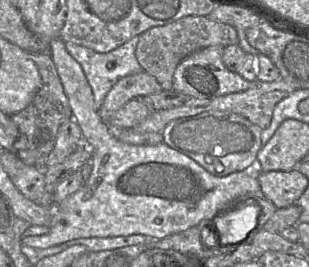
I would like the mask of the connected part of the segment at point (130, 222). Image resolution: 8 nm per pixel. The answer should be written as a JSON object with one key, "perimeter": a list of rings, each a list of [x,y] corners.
{"perimeter":[[[54,38],[49,42],[49,54],[56,66],[64,92],[72,111],[72,118],[82,131],[83,145],[92,153],[92,172],[89,179],[74,194],[58,205],[53,205],[53,218],[49,232],[43,235],[23,236],[21,243],[33,248],[48,248],[78,238],[109,238],[130,235],[145,235],[162,239],[194,227],[203,220],[211,220],[221,212],[236,205],[245,195],[262,195],[259,182],[259,162],[244,171],[219,177],[206,171],[188,156],[164,143],[147,146],[131,145],[120,141],[116,132],[99,116],[94,104],[92,89],[81,65],[67,52],[64,41]]]}

